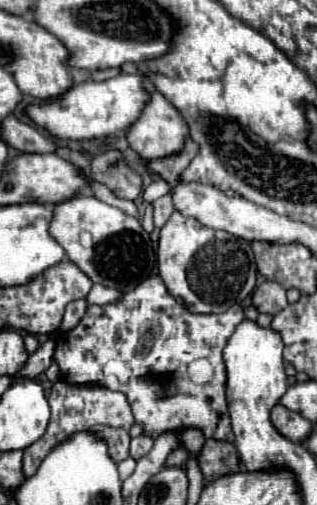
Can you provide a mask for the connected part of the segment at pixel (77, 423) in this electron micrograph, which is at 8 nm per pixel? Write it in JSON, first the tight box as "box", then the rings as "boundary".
{"box":[23,381,135,477],"boundary":[[[57,381],[51,389],[49,405],[51,405],[51,421],[49,421],[49,427],[47,427],[45,435],[25,449],[25,455],[23,455],[25,477],[31,477],[37,471],[37,467],[41,465],[45,455],[57,443],[65,441],[67,437],[71,437],[77,431],[91,431],[91,433],[103,437],[109,445],[109,455],[115,461],[123,461],[123,459],[129,457],[129,429],[135,423],[135,419],[133,419],[131,407],[129,407],[123,393],[109,391],[105,387],[71,385],[71,383],[65,383],[65,381]]]}

